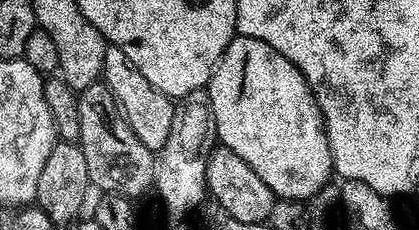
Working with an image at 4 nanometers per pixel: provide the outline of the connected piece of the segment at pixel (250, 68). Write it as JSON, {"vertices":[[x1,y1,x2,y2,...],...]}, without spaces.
{"vertices":[[240,35,234,36,233,42,227,47,227,51,223,51,219,63,213,68,213,74,209,76,207,88,211,99,211,111,217,128,217,141,227,146,231,151,235,151,235,155,239,155,239,159,243,159,243,163,247,163,251,167,251,171,255,171,255,175,259,175,259,179,263,179,263,183,267,183,267,187,271,187,274,198,286,197,292,201,304,203,308,201,311,195,315,195,315,191,319,191,324,185,330,184,331,178,334,176,333,160,331,159,331,147,327,139,321,108,307,83,307,79,298,71,295,63,291,63,291,59,279,55,279,51,275,51,275,47,271,47,259,39]]}

